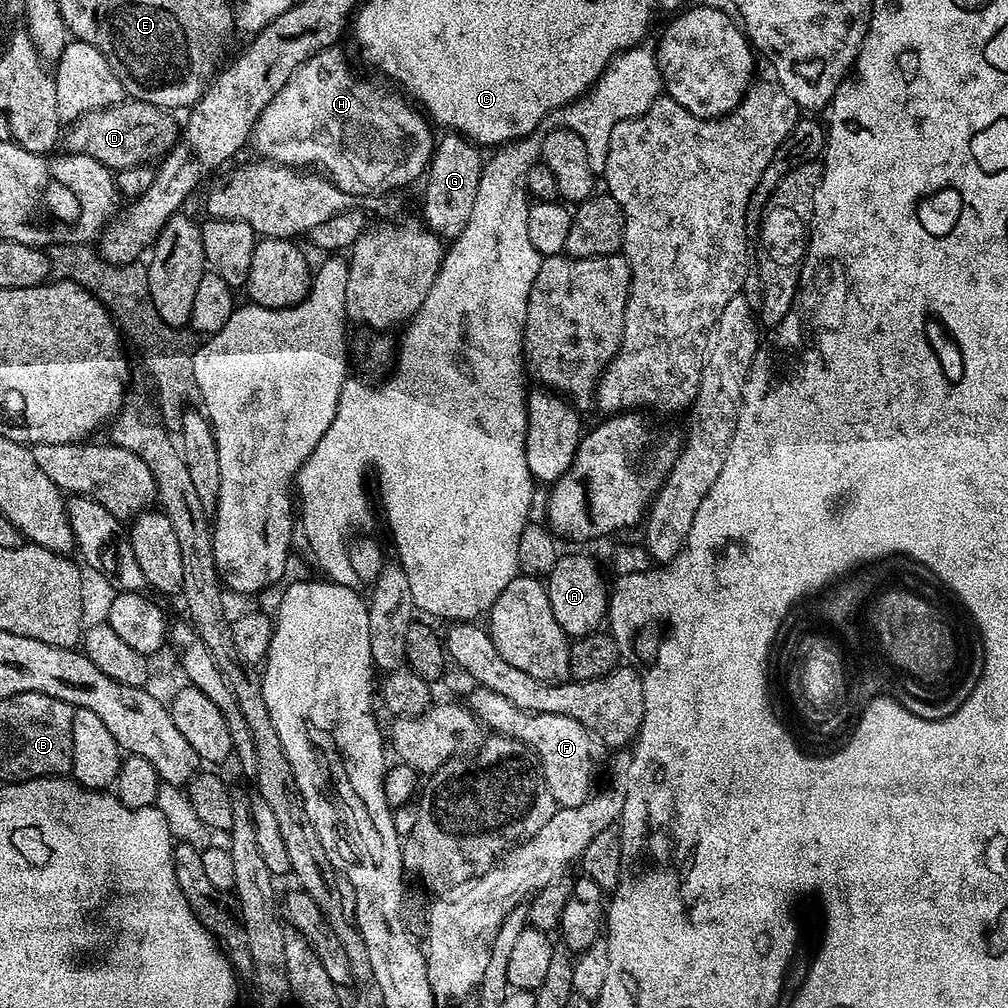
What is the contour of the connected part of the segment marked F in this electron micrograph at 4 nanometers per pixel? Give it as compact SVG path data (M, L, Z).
M479 686L473 687L468 694L467 707L489 733L509 736L525 744L538 761L548 792L554 794L559 807L582 806L582 802L586 802L593 795L592 783L596 780L596 771L604 760L606 748L590 730L582 726L582 722L574 722L574 718L566 718L562 714L524 712L514 706L514 702L502 698L502 694L494 694L494 690Z

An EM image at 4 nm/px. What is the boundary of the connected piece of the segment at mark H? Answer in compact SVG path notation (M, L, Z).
M333 46L314 54L314 58L302 62L302 66L290 74L290 82L286 82L286 86L274 94L270 106L262 110L258 122L252 127L251 147L256 147L260 155L257 157L273 164L301 170L319 170L353 198L395 193L400 190L396 188L404 188L416 179L419 181L427 173L434 151L433 125L403 91L387 83L371 84L368 80L359 80L352 73L347 58L338 49Z

